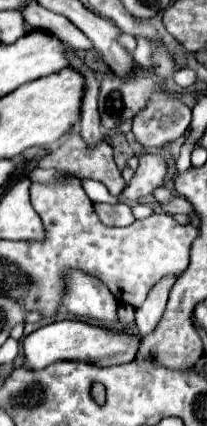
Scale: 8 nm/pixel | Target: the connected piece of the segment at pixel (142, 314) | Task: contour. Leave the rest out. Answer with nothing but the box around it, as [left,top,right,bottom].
[136,276,176,336]

